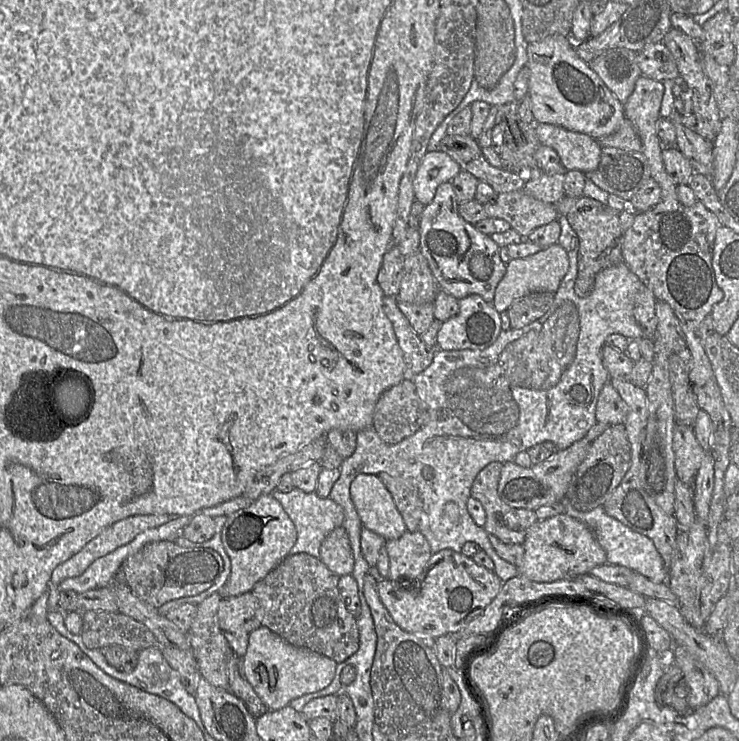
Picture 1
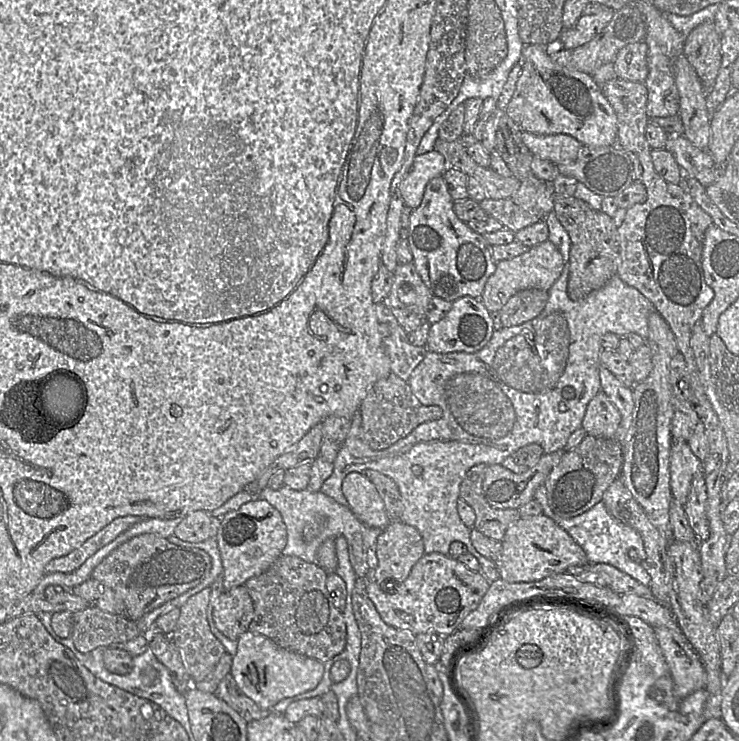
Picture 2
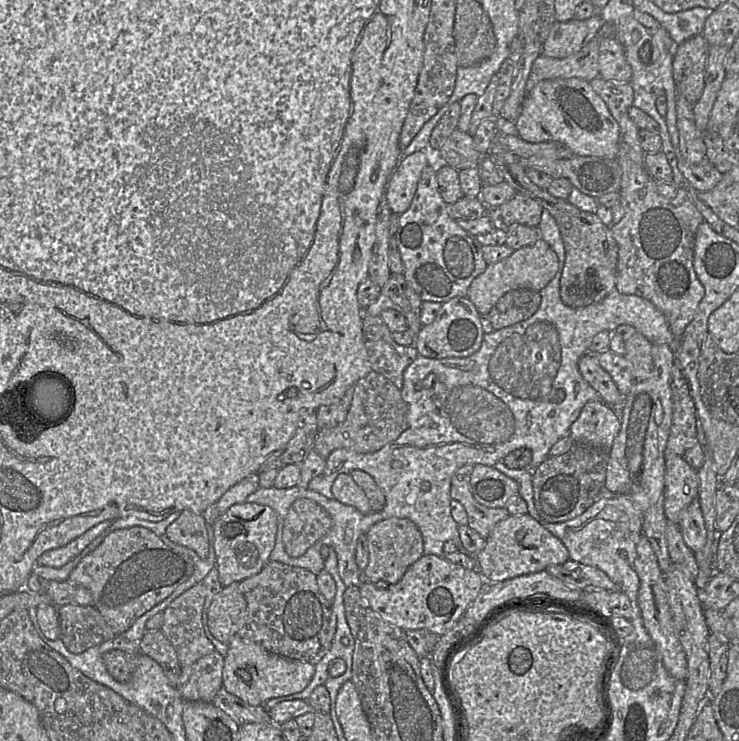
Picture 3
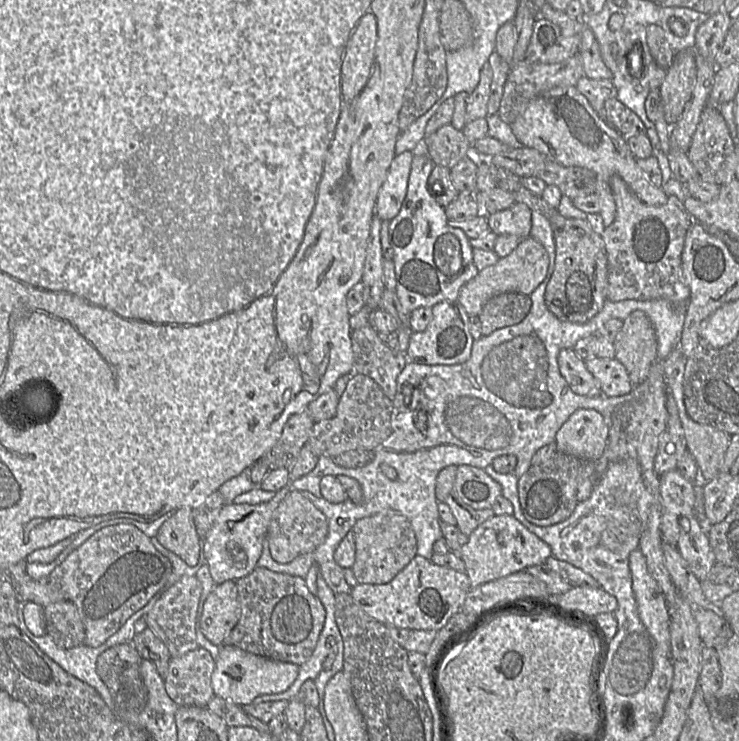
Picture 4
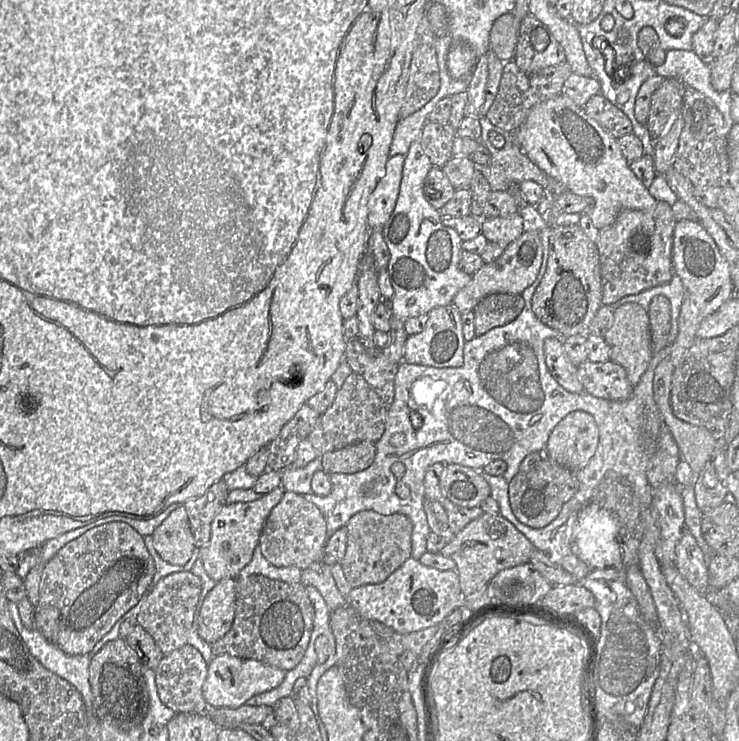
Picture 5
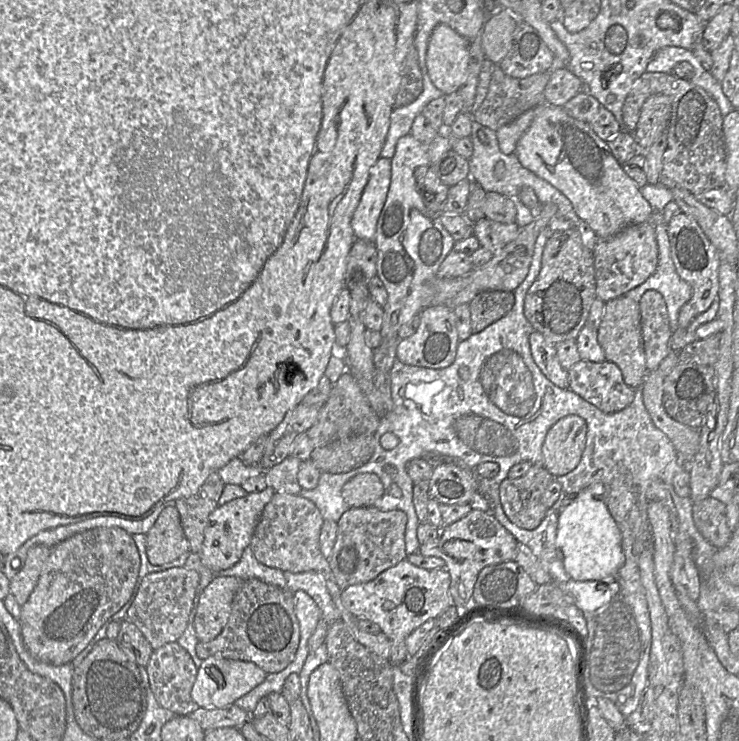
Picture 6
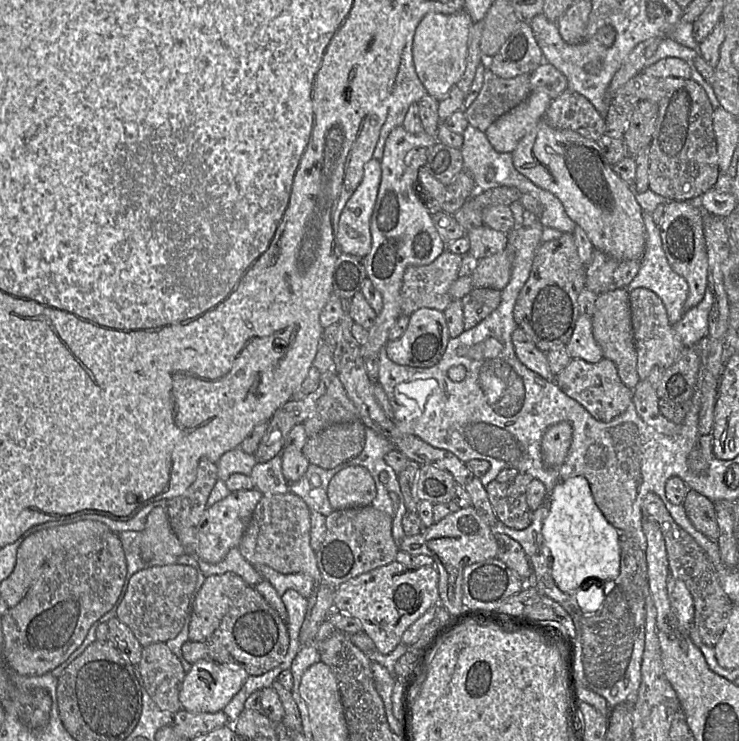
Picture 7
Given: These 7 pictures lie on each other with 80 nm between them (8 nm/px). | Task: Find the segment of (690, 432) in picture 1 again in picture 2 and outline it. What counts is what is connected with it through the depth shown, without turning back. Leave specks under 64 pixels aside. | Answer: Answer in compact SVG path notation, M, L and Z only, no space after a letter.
M673 441L670 454L670 488L673 500L684 504L702 461L692 452L688 441Z

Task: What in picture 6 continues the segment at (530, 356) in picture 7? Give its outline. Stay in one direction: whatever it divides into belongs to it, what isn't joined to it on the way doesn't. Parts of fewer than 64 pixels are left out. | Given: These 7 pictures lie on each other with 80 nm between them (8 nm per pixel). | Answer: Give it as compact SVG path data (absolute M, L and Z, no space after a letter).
M538 332L530 335L529 344L532 358L545 377L556 386L568 389L568 370L561 366L555 346L547 343Z

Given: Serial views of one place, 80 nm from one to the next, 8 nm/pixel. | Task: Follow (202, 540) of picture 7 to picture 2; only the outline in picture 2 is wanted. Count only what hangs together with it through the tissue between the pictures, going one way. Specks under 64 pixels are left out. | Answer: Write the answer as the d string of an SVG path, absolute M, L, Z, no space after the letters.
M254 497L250 502L221 517L215 535L223 565L223 591L244 586L252 577L265 572L287 544L287 529L280 512L266 500Z

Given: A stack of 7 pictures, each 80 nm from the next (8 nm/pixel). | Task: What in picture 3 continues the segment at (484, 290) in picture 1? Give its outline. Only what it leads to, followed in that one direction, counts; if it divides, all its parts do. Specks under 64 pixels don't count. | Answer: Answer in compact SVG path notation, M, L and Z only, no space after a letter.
M434 163L425 167L418 182L417 190L409 208L400 215L391 214L390 247L396 246L403 265L403 275L422 301L444 303L455 297L464 297L472 281L488 267L477 238L461 228L449 214L449 205L441 197Z

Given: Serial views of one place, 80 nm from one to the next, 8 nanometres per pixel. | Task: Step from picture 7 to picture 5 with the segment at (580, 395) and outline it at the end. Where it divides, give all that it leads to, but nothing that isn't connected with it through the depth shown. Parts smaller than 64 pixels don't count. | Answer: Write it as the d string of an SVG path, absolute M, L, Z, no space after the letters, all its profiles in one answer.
M587 360L577 366L577 377L585 393L606 400L625 400L631 396L634 389L627 378L626 370L612 360Z

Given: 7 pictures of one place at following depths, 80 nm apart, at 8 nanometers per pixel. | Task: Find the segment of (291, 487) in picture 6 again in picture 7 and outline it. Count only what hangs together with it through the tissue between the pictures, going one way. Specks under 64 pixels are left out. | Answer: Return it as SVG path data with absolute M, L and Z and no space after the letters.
M281 456L264 463L256 463L250 473L255 489L263 495L290 493L290 483L282 472Z

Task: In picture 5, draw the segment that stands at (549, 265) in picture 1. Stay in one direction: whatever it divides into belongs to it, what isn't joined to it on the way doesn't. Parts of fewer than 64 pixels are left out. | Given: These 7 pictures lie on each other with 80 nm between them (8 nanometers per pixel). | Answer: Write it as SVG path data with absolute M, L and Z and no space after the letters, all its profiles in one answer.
M524 231L523 234L506 245L502 255L496 260L485 263L477 272L472 274L471 281L463 287L453 298L454 305L460 313L472 311L486 296L494 293L521 294L536 280L543 258L543 249L539 232Z

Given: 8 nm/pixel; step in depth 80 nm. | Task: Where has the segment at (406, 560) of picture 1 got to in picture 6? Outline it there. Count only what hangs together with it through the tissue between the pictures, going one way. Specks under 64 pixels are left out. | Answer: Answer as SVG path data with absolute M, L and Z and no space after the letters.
M372 506L351 508L337 523L337 537L327 558L335 582L343 590L369 582L383 571L406 559L405 529L407 516L401 510L380 511Z

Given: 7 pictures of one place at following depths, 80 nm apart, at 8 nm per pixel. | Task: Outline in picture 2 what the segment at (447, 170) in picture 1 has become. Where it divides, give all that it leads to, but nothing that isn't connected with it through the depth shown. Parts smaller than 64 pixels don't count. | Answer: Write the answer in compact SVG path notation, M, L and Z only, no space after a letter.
M432 150L416 155L410 171L398 186L405 208L418 207L427 183L437 176L442 176L447 168L444 156L438 151Z

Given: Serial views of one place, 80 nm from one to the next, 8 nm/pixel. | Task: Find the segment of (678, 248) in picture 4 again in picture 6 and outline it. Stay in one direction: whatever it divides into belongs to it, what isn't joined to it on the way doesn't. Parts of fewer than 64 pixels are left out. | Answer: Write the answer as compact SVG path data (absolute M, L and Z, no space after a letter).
M650 220L633 224L608 238L598 238L593 249L596 297L607 302L644 283L657 269L656 225Z

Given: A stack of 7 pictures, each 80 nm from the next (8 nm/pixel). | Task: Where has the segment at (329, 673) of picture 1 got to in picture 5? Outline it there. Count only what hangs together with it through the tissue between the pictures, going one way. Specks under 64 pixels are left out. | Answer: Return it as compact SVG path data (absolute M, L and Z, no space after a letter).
M227 654L215 656L208 663L208 675L203 685L203 697L212 708L238 708L251 697L277 688L285 679L287 671L253 659Z

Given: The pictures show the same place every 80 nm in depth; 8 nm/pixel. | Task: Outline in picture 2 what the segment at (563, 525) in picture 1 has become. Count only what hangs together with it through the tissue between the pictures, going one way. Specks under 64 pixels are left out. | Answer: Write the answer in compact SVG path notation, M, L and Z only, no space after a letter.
M541 514L520 518L508 527L501 540L502 550L495 561L499 578L506 582L533 582L565 573L573 566L588 563L584 550L553 519Z

